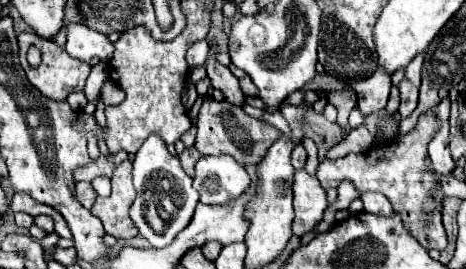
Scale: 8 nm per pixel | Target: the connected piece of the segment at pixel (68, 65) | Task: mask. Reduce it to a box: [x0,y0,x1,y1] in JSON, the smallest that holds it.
[18,33,92,101]

